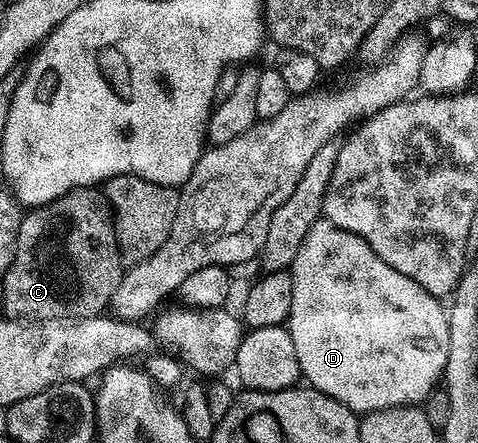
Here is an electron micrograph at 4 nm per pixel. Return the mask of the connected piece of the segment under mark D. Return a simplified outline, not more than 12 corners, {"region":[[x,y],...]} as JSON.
{"region":[[325,217],[288,269],[309,386],[355,413],[431,398],[439,296]]}

